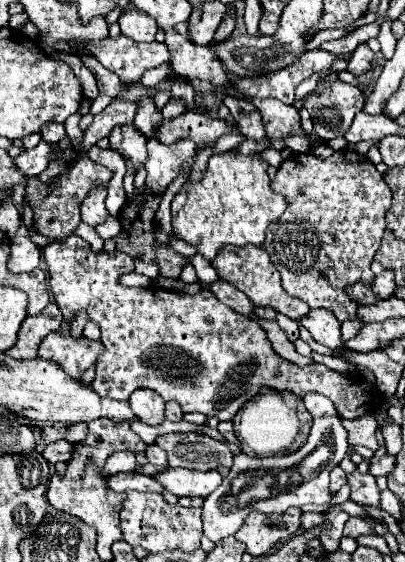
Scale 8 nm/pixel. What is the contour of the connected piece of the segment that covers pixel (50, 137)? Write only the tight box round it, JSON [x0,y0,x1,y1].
[40,123,66,143]

